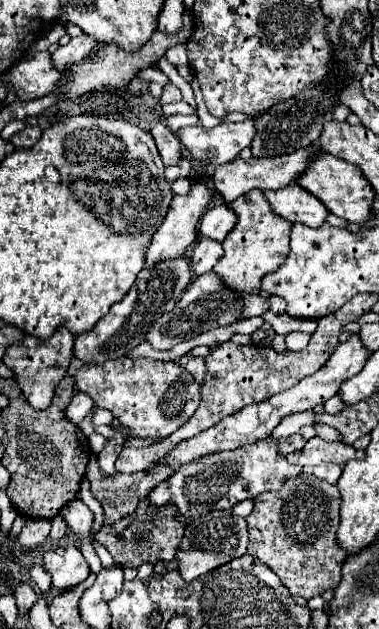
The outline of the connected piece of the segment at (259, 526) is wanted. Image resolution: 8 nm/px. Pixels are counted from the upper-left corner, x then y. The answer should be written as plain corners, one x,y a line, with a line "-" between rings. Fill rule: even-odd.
309,472
289,478
279,490
263,492
247,516
249,548
247,554
267,564
293,596
311,600
323,590
335,588
341,580
341,566
347,550
337,542
341,494
337,484
329,484

